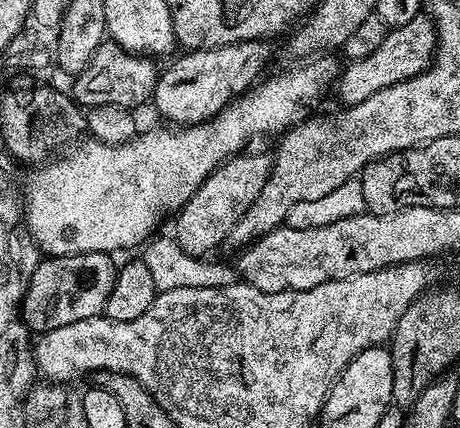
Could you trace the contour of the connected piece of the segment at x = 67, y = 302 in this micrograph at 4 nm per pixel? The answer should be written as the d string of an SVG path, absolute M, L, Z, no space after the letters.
M74 253L71 257L45 256L34 271L30 283L26 287L24 301L20 304L20 316L33 334L43 335L58 327L66 327L70 323L78 323L82 319L99 317L106 307L106 299L110 296L110 287L114 287L117 262L107 253Z

